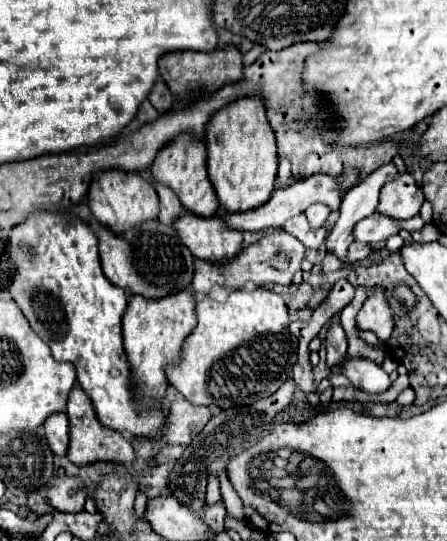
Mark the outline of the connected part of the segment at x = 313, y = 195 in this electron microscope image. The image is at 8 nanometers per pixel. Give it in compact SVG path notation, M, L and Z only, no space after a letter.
M346 170L344 172L344 178L340 182L334 182L330 176L326 174L314 174L302 182L294 182L290 184L288 188L284 190L274 190L272 198L258 210L252 210L252 212L240 212L240 214L222 214L218 212L216 218L222 220L222 224L226 228L234 228L234 230L240 230L240 232L260 232L260 230L266 230L266 228L280 228L282 222L286 222L286 218L292 218L292 216L298 216L302 214L310 204L326 204L332 212L338 212L338 206L340 206L340 190L344 188L350 188L354 186L354 180L356 180L356 170Z

